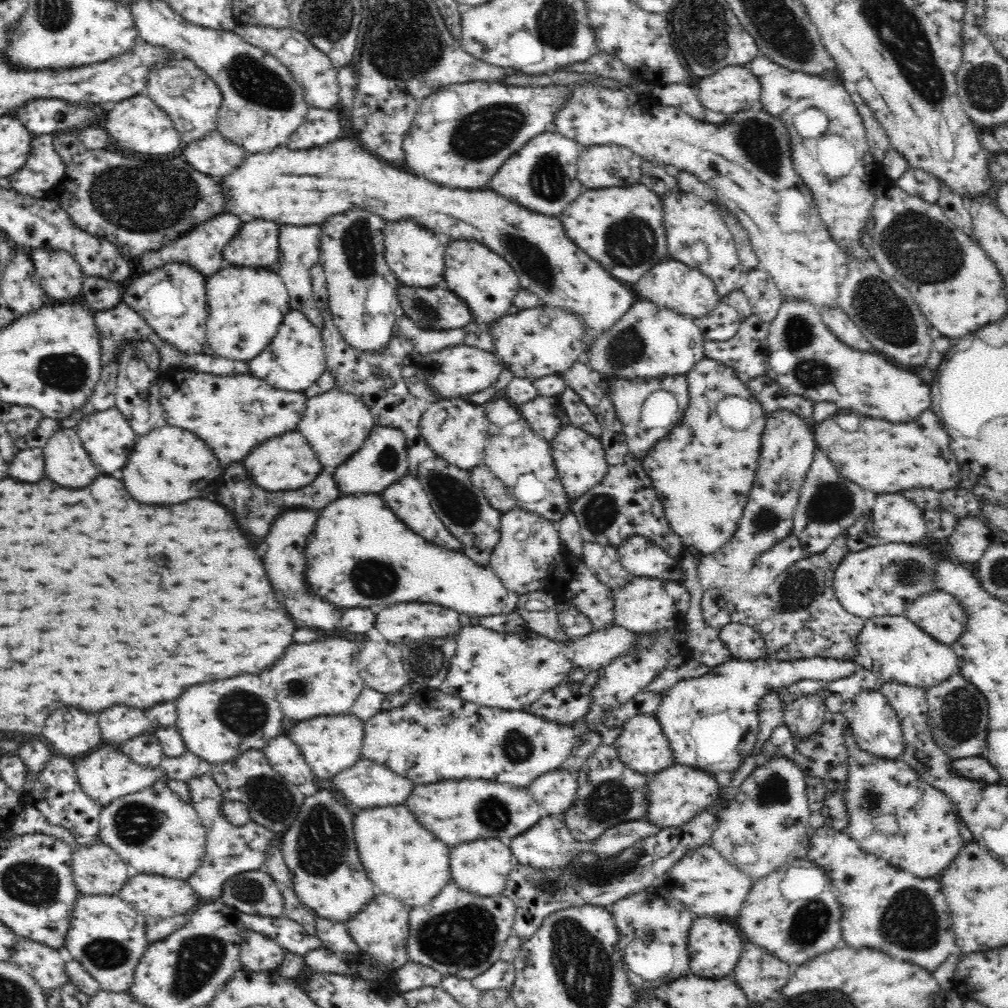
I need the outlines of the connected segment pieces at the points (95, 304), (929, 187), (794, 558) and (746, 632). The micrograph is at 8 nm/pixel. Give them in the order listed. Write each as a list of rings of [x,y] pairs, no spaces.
[[[86,276],[80,296],[90,304],[93,311],[114,309],[121,302],[123,286],[104,280],[99,276]]]
[[[910,166],[895,180],[895,186],[929,203],[936,203],[940,196],[940,180],[922,169]]]
[[[788,536],[788,538],[782,538],[780,542],[774,543],[770,550],[762,552],[758,562],[764,564],[766,568],[782,572],[805,557],[805,550],[802,548],[799,538]]]
[[[730,622],[718,634],[735,658],[762,660],[767,657],[764,639],[751,626]]]

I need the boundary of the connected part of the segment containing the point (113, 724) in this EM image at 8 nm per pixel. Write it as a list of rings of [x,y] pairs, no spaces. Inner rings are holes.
[[[110,706],[100,712],[100,730],[103,742],[126,742],[134,736],[144,734],[146,730],[154,730],[152,722],[146,718],[144,710],[134,710],[128,706]]]

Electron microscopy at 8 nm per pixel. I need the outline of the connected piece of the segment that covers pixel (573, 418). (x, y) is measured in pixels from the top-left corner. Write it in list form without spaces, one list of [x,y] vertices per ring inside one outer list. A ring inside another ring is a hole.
[[[567,387],[562,394],[558,396],[566,414],[570,418],[570,424],[583,428],[596,439],[601,438],[600,423],[597,421],[594,413],[583,403],[583,400],[570,387]]]

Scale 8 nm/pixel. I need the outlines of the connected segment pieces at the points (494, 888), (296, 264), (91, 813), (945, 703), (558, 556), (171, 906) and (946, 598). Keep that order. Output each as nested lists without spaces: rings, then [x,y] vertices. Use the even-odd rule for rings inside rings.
[[[477,839],[474,842],[466,842],[460,846],[450,848],[450,870],[452,880],[458,888],[480,895],[481,897],[495,897],[503,894],[508,875],[513,869],[512,852],[508,846],[504,846],[500,840]]]
[[[312,224],[312,226],[280,225],[278,232],[278,260],[273,268],[282,277],[284,284],[287,286],[290,307],[302,312],[318,329],[324,327],[325,321],[312,298],[310,267],[319,262],[320,226],[320,224]]]
[[[54,753],[46,768],[38,774],[34,789],[30,792],[31,804],[43,814],[48,822],[63,826],[74,833],[78,847],[100,842],[99,816],[103,806],[88,797],[80,787],[74,758],[60,758]]]
[[[961,674],[925,690],[928,703],[928,724],[933,741],[950,758],[980,757],[986,755],[989,724],[989,706],[986,697]]]
[[[520,506],[502,513],[500,524],[502,524],[501,537],[490,558],[490,566],[496,577],[508,590],[514,591],[519,596],[542,590],[548,584],[550,574],[553,578],[554,566],[562,560],[562,553],[565,551],[556,524]]]
[[[138,874],[126,881],[126,884],[119,890],[117,895],[132,908],[136,909],[144,918],[169,918],[179,915],[190,914],[200,902],[200,896],[190,886],[189,881],[168,878],[159,874]]]
[[[934,592],[918,598],[908,606],[904,615],[935,640],[951,646],[961,637],[967,623],[962,606],[946,592]]]

